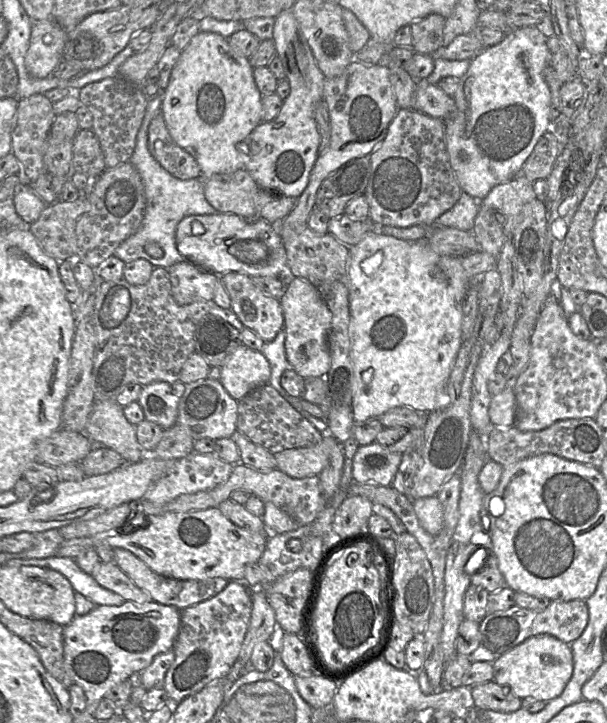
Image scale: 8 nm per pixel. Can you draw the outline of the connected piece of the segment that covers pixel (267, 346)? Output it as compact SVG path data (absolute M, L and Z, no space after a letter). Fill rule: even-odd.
M284 328L276 335L276 337L265 342L261 353L267 359L270 365L270 378L268 384L271 385L289 404L291 404L298 412L300 411L300 399L288 395L280 385L282 373L290 368L290 364L285 354L285 332Z

